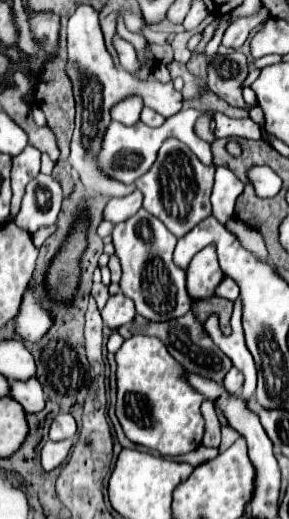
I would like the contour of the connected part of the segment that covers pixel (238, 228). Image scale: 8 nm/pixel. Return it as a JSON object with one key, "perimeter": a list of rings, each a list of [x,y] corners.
{"perimeter":[[[231,218],[227,224],[227,230],[233,230],[233,234],[239,238],[239,242],[243,242],[243,248],[245,250],[251,250],[257,258],[263,258],[263,262],[269,262],[269,256],[267,256],[267,250],[265,250],[265,244],[263,244],[263,238],[257,230],[253,228],[247,228],[243,222],[239,222],[237,218]]]}

